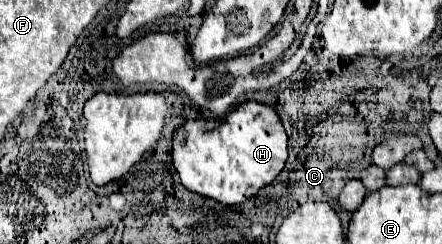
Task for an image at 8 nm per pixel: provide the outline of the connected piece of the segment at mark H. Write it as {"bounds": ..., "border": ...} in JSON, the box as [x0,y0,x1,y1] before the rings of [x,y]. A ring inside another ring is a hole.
{"bounds":[174,101,288,203],"border":[[[246,101],[238,105],[224,121],[186,121],[174,137],[174,167],[182,185],[202,197],[242,203],[270,185],[284,169],[288,157],[288,137],[280,117],[268,105]],[[180,131],[186,133],[184,143]]]}

